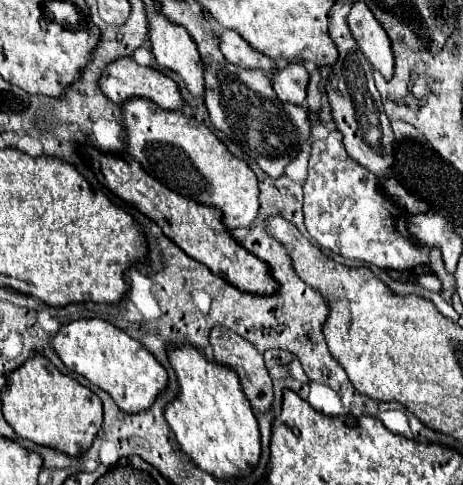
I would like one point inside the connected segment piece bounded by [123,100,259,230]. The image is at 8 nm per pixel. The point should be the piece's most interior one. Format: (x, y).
(183, 154)

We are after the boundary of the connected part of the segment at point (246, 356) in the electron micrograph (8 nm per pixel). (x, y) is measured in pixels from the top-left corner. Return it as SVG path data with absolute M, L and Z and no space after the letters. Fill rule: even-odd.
M215 326L211 330L211 336L209 336L209 342L213 346L213 354L215 354L215 360L217 364L223 364L231 370L237 372L239 376L239 382L241 382L241 388L243 388L243 394L245 398L251 402L253 410L257 412L267 412L273 404L273 384L271 384L271 378L267 374L267 368L265 368L265 362L263 362L263 356L253 348L253 344L249 344L245 338L241 338L239 334L227 330L225 326Z

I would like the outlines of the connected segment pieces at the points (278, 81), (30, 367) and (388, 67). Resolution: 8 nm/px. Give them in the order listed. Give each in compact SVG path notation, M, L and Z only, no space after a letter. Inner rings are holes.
M289 64L287 68L275 70L273 88L283 102L303 104L307 96L307 84L309 84L309 72L305 70L303 64Z
M39 354L7 374L7 384L1 388L1 402L5 420L21 438L61 450L69 456L83 454L103 424L99 396L77 380L61 374L49 360L45 360L45 356Z
M355 2L349 12L349 28L361 48L361 52L367 56L371 66L379 70L387 80L393 76L393 50L391 40L383 26L375 20L371 10L363 2Z

